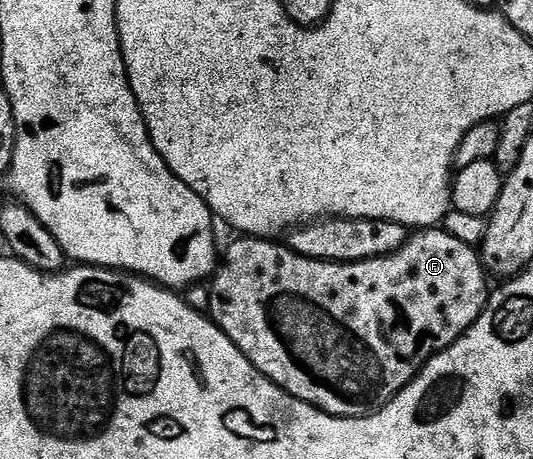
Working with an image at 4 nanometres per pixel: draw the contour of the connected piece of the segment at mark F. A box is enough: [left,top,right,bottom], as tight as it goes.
[209,229,489,418]

